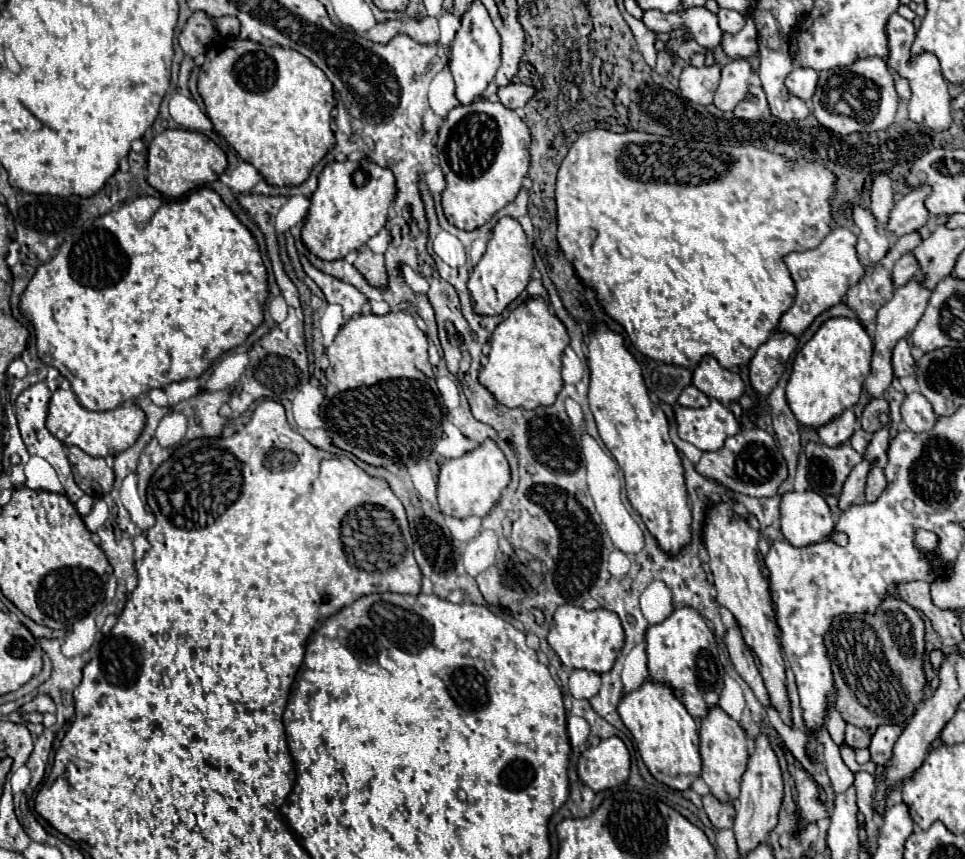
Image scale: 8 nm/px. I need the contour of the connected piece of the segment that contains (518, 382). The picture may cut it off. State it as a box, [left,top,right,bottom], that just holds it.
[480,296,570,408]

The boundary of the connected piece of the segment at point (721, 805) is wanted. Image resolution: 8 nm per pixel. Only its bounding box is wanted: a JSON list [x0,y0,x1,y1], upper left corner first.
[702,794,736,830]

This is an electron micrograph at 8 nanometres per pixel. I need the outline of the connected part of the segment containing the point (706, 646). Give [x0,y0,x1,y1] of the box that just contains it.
[646,608,722,716]

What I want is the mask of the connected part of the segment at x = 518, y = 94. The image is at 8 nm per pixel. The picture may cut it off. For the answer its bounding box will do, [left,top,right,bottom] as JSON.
[498,82,536,110]

